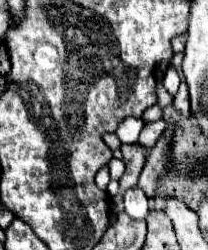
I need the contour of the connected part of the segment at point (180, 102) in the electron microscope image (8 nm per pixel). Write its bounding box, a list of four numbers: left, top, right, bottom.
[174,82,190,118]

